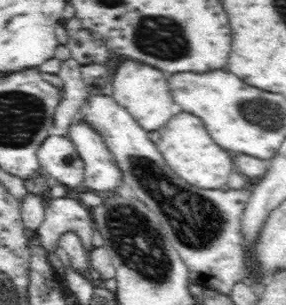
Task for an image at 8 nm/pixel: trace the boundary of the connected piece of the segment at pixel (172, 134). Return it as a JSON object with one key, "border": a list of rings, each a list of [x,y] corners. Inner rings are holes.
{"border":[[[179,111],[160,130],[161,138],[156,143],[157,148],[170,169],[184,182],[192,183],[200,189],[220,189],[228,183],[232,169],[236,169],[231,153],[211,138],[200,118],[186,111]]]}

